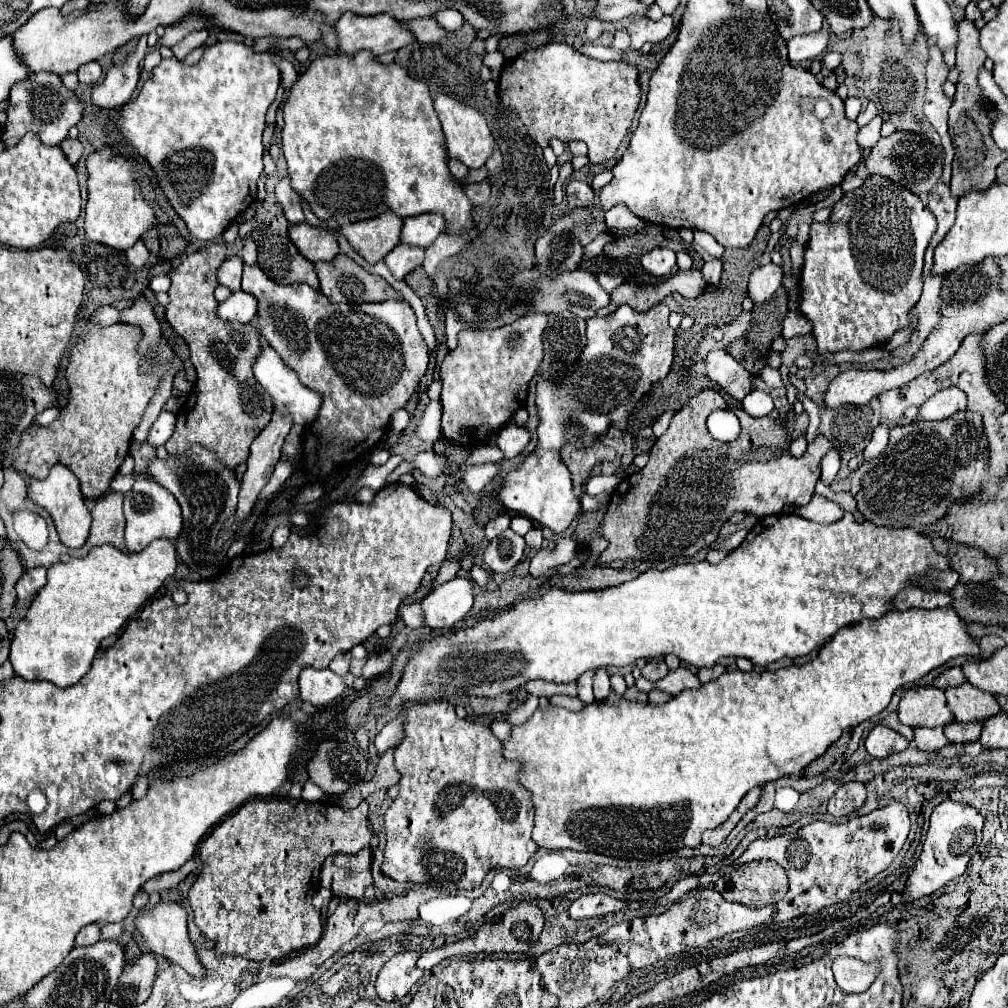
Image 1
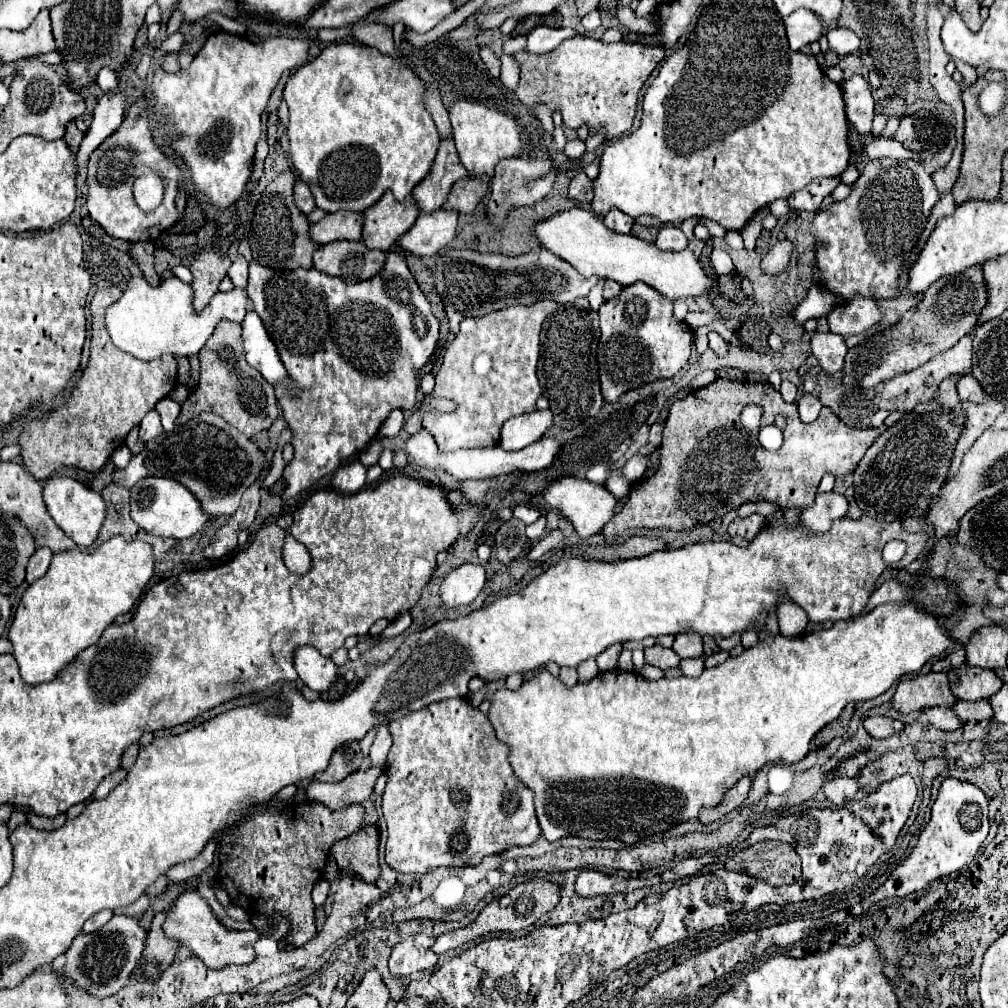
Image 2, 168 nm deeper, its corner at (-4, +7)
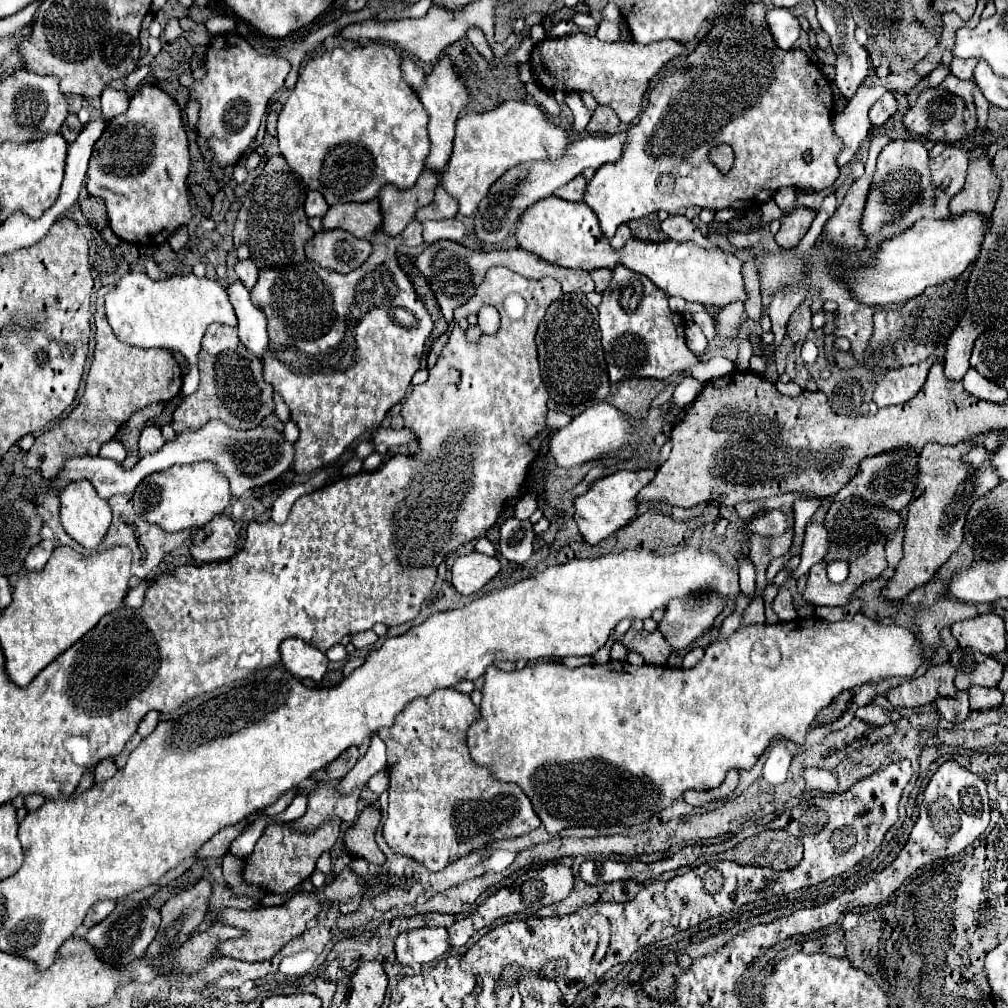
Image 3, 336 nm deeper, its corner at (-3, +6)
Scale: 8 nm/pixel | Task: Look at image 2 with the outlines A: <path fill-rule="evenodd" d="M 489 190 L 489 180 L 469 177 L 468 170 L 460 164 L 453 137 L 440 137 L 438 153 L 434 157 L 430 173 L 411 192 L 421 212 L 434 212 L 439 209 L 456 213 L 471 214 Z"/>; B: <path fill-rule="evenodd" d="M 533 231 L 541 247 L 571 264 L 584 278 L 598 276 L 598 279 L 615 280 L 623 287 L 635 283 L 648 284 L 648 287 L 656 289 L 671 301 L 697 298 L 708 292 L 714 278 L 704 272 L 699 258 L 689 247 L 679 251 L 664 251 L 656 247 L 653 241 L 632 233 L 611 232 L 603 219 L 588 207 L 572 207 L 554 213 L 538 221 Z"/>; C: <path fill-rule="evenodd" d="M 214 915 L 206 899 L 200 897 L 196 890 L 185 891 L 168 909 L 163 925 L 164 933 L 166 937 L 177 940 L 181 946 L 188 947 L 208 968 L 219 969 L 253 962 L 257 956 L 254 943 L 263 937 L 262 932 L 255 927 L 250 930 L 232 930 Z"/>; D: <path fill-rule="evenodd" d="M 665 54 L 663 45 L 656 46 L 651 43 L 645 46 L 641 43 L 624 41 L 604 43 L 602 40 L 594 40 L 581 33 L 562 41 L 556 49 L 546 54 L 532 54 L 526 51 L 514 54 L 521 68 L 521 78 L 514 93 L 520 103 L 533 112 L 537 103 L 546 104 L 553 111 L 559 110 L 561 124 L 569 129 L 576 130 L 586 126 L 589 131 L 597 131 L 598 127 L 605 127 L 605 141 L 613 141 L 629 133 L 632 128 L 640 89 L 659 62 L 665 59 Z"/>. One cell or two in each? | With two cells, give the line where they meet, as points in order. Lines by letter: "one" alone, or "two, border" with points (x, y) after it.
A: two, border (468, 177), (460, 177), (451, 186), (445, 202), (441, 206), (442, 208)
B: one
C: one
D: one

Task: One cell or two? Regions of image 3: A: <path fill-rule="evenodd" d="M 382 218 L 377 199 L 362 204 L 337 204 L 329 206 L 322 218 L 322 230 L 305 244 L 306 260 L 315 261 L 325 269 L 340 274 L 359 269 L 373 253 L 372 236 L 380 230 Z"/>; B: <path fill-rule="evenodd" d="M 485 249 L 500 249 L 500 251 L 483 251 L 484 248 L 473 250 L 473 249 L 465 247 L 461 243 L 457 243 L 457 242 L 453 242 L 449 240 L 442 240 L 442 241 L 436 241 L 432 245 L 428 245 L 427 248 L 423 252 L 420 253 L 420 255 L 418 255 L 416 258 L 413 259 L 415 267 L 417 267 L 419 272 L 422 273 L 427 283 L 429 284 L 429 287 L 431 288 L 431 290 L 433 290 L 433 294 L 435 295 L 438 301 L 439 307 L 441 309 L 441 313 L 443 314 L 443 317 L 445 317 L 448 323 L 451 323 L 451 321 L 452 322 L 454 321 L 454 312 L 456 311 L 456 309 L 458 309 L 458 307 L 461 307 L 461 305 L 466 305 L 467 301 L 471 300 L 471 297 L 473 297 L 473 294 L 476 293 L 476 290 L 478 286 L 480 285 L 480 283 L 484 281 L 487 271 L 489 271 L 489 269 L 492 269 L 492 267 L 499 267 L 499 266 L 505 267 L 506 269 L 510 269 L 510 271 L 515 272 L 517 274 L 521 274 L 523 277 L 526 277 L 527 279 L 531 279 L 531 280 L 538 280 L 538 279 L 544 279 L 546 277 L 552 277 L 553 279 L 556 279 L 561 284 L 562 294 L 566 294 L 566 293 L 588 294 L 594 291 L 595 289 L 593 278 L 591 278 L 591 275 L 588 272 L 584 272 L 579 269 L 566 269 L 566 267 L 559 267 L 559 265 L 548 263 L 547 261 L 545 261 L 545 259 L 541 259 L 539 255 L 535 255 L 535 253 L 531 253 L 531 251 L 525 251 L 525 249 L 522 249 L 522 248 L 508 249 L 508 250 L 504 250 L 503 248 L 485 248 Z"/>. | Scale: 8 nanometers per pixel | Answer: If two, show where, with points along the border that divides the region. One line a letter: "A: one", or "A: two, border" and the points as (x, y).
A: two, border (322, 230), (346, 230), (359, 238), (370, 239)
B: one

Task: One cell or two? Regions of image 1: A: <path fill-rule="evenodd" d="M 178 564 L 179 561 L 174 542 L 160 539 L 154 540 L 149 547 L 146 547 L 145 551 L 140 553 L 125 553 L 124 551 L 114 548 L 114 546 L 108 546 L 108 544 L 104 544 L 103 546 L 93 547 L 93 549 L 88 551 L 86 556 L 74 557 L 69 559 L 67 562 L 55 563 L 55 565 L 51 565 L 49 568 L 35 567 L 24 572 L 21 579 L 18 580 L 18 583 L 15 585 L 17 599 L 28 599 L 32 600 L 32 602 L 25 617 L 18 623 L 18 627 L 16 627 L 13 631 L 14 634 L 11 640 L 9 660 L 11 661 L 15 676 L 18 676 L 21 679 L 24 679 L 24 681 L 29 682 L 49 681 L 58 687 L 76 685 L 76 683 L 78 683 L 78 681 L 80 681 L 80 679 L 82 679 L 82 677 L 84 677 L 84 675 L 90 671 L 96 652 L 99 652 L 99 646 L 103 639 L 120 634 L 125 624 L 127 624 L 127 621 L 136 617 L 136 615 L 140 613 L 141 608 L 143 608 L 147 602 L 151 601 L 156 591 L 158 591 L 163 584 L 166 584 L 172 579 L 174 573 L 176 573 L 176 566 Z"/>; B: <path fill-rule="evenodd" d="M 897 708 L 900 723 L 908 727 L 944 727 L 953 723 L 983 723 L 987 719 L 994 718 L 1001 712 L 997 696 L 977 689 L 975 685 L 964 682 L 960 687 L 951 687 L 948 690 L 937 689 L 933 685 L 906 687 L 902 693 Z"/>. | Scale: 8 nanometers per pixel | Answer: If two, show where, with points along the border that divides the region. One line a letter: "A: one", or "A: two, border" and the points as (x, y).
A: two, border (47, 568), (46, 582), (32, 600)
B: two, border (945, 690), (946, 706), (955, 719)

